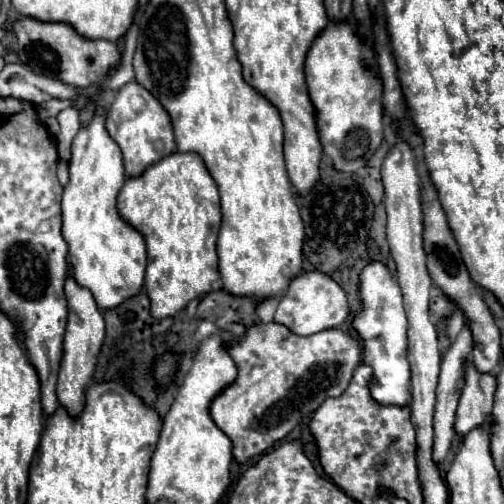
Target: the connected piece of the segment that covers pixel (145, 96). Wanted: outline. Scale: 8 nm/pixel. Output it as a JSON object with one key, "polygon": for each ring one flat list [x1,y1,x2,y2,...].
{"polygon":[[137,80,127,82,115,96,113,106,107,114,107,130,111,138,121,146,125,170,129,176,139,176,151,162,161,160,163,156,169,156,177,150,175,138,173,138,173,126,167,110,161,106,161,102]]}

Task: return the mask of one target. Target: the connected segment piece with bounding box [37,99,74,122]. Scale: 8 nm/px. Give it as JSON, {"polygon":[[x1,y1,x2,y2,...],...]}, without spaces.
{"polygon":[[53,99,37,106,38,119,42,122,48,117,55,117,57,114,67,107,73,107,74,102,71,100]]}

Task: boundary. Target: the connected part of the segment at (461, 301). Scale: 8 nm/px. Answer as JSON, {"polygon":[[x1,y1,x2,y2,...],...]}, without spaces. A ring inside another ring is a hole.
{"polygon":[[423,174,423,186,421,186,421,196,423,196,423,214,425,214,425,252,427,252,427,270,433,278,433,282,439,286,439,290,445,296,455,298,455,302,465,310,465,316,469,320,469,326,473,330,473,340,475,340,475,348,473,348,473,366,477,368,477,372,485,374,485,372,493,372,495,364,499,362,501,356,501,334,499,328,487,308,487,304,483,302,483,298,479,296,475,284,469,278,469,272,461,260,457,242,449,230,447,224,447,216,437,200,437,192,433,188,433,184,429,182,429,176]]}

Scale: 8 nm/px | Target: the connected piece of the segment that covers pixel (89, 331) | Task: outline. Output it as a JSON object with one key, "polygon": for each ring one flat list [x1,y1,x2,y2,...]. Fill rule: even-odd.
{"polygon":[[67,276,65,280,65,298,67,298,67,330,65,330,65,340,63,340,63,360,59,368,59,382,57,382,57,398,63,408,69,410,71,416,79,416,85,400,85,388,89,386,95,364,97,364,97,354,101,350,103,338,105,338,105,322,103,322,103,312,99,310,93,294,79,286,73,276]]}

